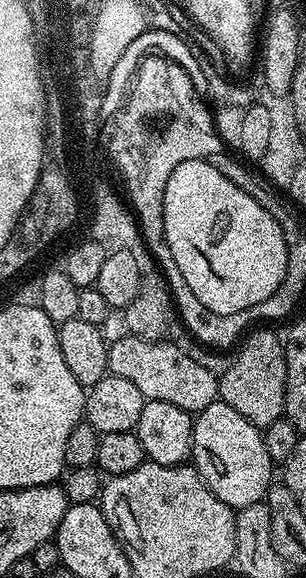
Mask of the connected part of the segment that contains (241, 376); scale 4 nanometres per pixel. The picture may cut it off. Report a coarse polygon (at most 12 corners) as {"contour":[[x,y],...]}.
{"contour":[[252,330],[218,396],[261,430],[284,416],[284,340]]}

